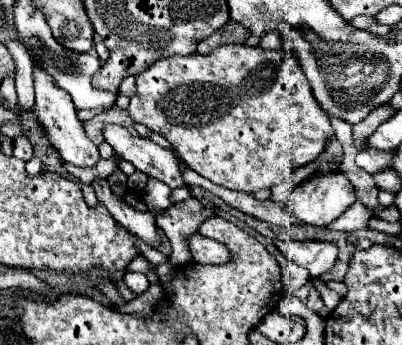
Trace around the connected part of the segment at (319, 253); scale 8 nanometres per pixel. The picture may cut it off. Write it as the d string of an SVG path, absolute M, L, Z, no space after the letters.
M276 240L276 246L284 252L288 260L298 266L310 270L312 278L326 274L338 256L338 246L334 242L320 242L320 240Z

